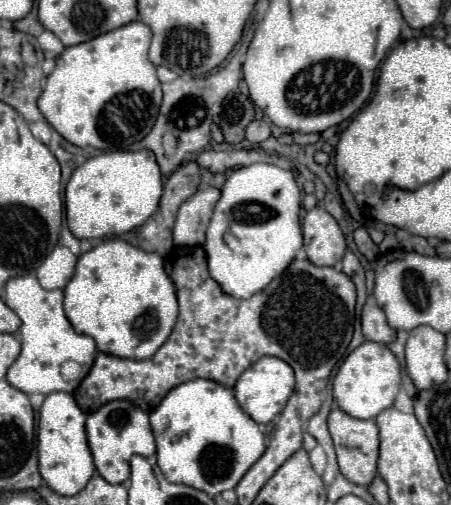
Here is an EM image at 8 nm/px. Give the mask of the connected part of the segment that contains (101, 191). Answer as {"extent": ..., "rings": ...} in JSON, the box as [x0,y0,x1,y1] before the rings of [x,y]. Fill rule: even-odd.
{"extent":[66,150,162,238],"rings":[[[106,150],[94,158],[88,158],[78,166],[66,184],[66,222],[70,232],[82,238],[110,238],[140,228],[158,208],[162,196],[162,172],[156,164],[154,152],[148,150]]]}

